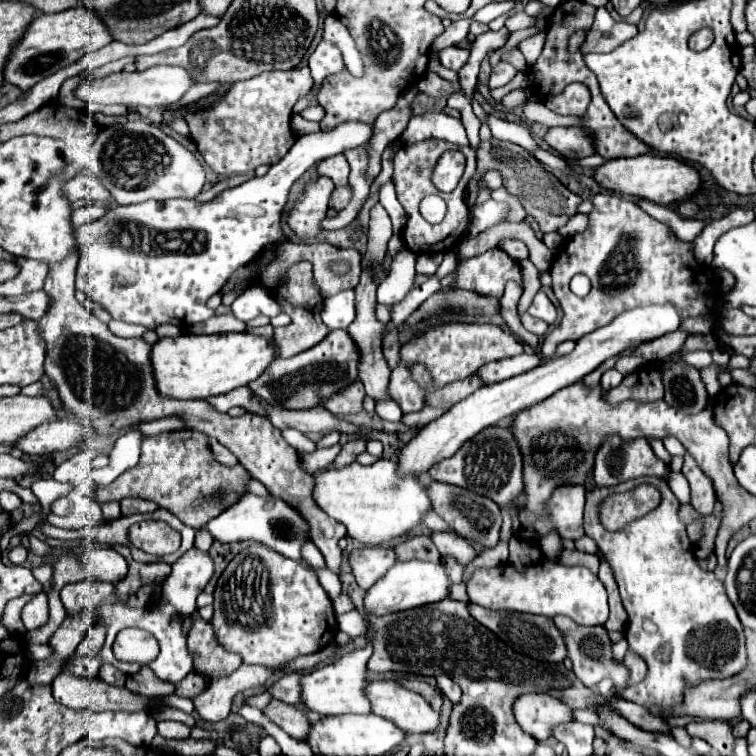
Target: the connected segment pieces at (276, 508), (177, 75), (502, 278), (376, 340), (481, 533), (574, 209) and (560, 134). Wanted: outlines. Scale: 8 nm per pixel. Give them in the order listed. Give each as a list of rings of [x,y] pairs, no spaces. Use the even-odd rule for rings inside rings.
[[[252,493],[244,495],[236,505],[222,511],[218,517],[210,519],[210,523],[206,523],[204,529],[212,535],[212,539],[216,539],[220,543],[252,539],[252,541],[260,541],[260,543],[268,545],[270,549],[274,549],[280,555],[290,557],[294,561],[302,561],[300,547],[308,539],[308,525],[296,509],[292,509],[282,499],[274,499],[274,497],[264,499],[264,497],[258,497]]]
[[[158,65],[158,67],[150,67],[146,71],[132,71],[132,73],[120,71],[120,73],[106,75],[102,79],[84,79],[76,87],[74,95],[78,99],[84,99],[94,105],[124,105],[126,109],[136,109],[140,105],[166,107],[166,105],[176,103],[192,85],[194,85],[194,79],[186,69]]]
[[[488,249],[482,255],[458,261],[456,273],[456,289],[470,289],[478,291],[480,295],[492,297],[502,297],[504,285],[510,279],[522,283],[520,265],[510,259],[502,249]]]
[[[362,273],[362,279],[358,283],[358,287],[354,289],[356,293],[356,319],[350,323],[350,327],[346,329],[348,335],[354,339],[354,343],[358,343],[358,353],[362,355],[362,363],[358,365],[358,375],[366,387],[366,393],[374,399],[386,399],[386,387],[388,387],[388,379],[390,379],[390,369],[386,365],[386,359],[382,355],[382,341],[380,341],[380,333],[384,329],[382,323],[378,323],[376,319],[376,283],[372,281],[370,273]]]
[[[430,481],[426,487],[426,493],[430,495],[430,503],[434,503],[434,511],[450,525],[454,531],[470,541],[480,543],[486,549],[496,547],[498,537],[500,537],[500,507],[490,501],[488,497],[476,495],[468,489],[456,487],[456,485],[446,485],[438,481]]]
[[[492,139],[492,141],[482,141],[480,147],[476,149],[476,157],[478,157],[478,171],[474,175],[474,179],[470,181],[468,185],[468,195],[470,195],[470,203],[476,199],[476,181],[478,181],[478,175],[482,171],[488,171],[488,169],[498,169],[504,177],[504,187],[520,197],[524,209],[528,211],[530,217],[536,219],[536,223],[540,225],[540,229],[544,233],[548,231],[558,231],[562,225],[568,223],[568,219],[572,215],[578,213],[578,205],[582,203],[582,197],[574,195],[572,191],[568,191],[552,173],[548,173],[528,151],[524,151],[522,147],[514,145],[514,143],[508,143],[508,141],[498,141],[498,139]]]
[[[550,127],[544,135],[544,141],[564,159],[580,159],[594,155],[592,139],[580,127]]]

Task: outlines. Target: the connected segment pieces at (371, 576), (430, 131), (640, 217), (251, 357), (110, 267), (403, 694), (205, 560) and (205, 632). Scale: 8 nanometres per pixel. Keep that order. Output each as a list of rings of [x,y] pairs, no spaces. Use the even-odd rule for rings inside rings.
[[[362,547],[348,555],[352,575],[362,589],[370,589],[394,563],[396,555],[388,547]]]
[[[428,111],[422,117],[412,117],[406,131],[402,133],[402,141],[412,145],[418,143],[422,139],[446,139],[450,143],[456,143],[458,147],[468,145],[468,137],[464,131],[464,125],[458,117],[450,117],[444,113],[436,113],[436,111]]]
[[[598,193],[590,197],[590,201],[594,209],[588,215],[588,229],[568,237],[566,251],[554,259],[550,269],[552,289],[564,315],[558,329],[546,333],[540,349],[544,355],[554,355],[560,341],[578,341],[586,333],[610,323],[610,319],[618,317],[622,311],[650,303],[674,303],[674,307],[682,311],[682,321],[702,315],[714,321],[718,319],[722,311],[718,275],[708,265],[696,261],[694,243],[674,239],[664,223],[618,193]],[[576,273],[584,273],[592,281],[592,289],[586,297],[576,297],[568,291],[568,283]]]
[[[184,333],[174,339],[158,339],[150,351],[154,381],[162,397],[174,399],[206,399],[224,395],[236,387],[258,379],[276,359],[274,341],[250,333],[226,335],[192,335]]]
[[[352,121],[326,133],[300,135],[286,157],[272,165],[264,177],[254,177],[244,185],[226,189],[208,203],[168,199],[166,203],[146,201],[126,207],[112,205],[104,217],[74,229],[78,243],[76,287],[94,303],[102,305],[112,319],[142,325],[150,331],[162,323],[174,323],[174,319],[180,325],[194,325],[210,319],[214,311],[206,307],[208,297],[222,289],[238,265],[246,265],[256,259],[268,243],[282,239],[280,217],[294,181],[324,157],[360,147],[370,135],[372,129],[368,125]],[[254,195],[258,207],[252,207]],[[130,225],[150,229],[150,253],[144,253],[140,247],[122,245],[116,229],[128,229]]]
[[[370,681],[366,697],[374,715],[390,719],[402,731],[430,733],[440,723],[440,713],[422,695],[400,687],[396,681]]]
[[[192,547],[178,559],[178,563],[172,565],[172,573],[162,585],[162,595],[178,611],[178,615],[186,617],[196,609],[196,597],[202,593],[212,573],[212,557]]]
[[[202,619],[192,621],[192,629],[188,633],[188,651],[194,657],[194,669],[210,679],[230,675],[242,665],[236,653],[218,647],[212,625]]]

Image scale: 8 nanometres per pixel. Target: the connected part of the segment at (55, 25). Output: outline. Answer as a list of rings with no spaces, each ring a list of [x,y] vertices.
[[[82,5],[52,15],[40,13],[36,19],[32,19],[20,41],[12,47],[10,59],[6,61],[4,67],[4,81],[16,85],[22,91],[28,91],[44,77],[78,61],[86,53],[102,49],[108,43],[110,43],[110,33],[106,25]]]

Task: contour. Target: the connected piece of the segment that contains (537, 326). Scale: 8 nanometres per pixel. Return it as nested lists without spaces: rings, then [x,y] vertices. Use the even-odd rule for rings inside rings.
[[[518,313],[520,315],[520,321],[522,321],[522,325],[530,331],[530,333],[534,333],[534,335],[538,335],[538,337],[542,337],[546,331],[548,331],[548,325],[539,319],[534,319],[532,315],[528,315],[528,313]]]

